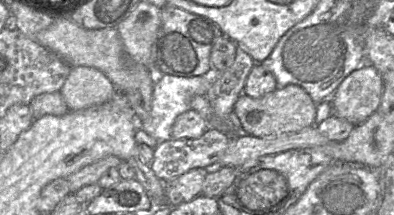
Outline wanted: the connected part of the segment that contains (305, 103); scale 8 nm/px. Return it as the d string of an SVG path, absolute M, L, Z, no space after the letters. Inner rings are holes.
M289 84L276 88L260 98L241 94L234 104L233 111L238 116L242 130L254 137L271 137L285 133L298 132L315 124L317 105L309 94L300 86Z

